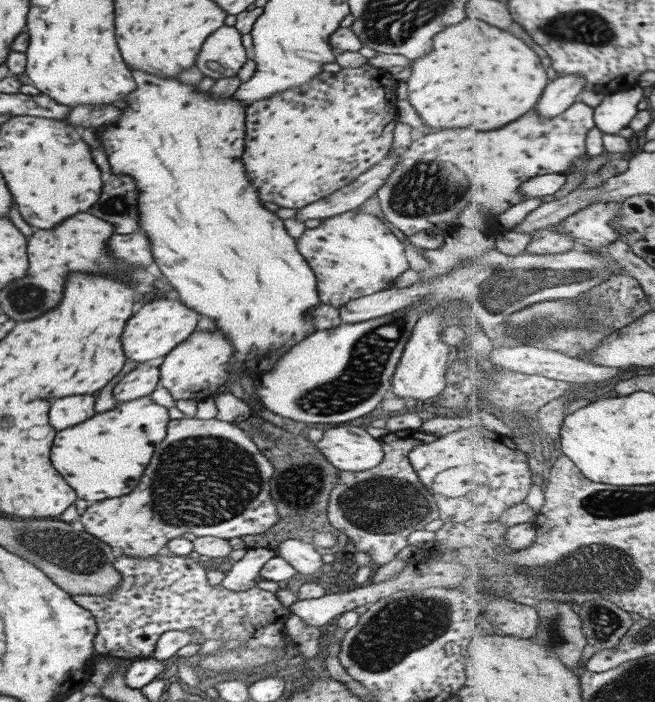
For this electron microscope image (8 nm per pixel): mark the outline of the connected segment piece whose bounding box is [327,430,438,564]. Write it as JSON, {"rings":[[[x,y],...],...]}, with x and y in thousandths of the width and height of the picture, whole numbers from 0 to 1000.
{"rings":[[[640,613],[594,615],[576,624],[585,645],[576,664],[551,672],[515,670],[518,689],[501,704],[501,745],[536,768],[544,786],[563,789],[565,802],[594,801],[621,776],[620,766],[631,755],[643,755],[669,738],[661,705],[646,694],[621,652],[634,635],[664,627],[664,621]]]}

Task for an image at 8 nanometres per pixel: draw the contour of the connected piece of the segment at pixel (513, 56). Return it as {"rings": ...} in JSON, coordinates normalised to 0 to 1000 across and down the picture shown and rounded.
{"rings":[[[707,28],[661,51],[661,71],[635,83],[618,118],[621,145],[655,182],[759,185],[820,151],[840,113],[826,83],[795,54],[737,28]]]}

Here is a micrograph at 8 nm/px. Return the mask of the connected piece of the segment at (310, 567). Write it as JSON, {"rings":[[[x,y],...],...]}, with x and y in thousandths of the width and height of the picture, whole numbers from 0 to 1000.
{"rings":[[[435,766],[418,778],[420,789],[437,798],[456,818],[484,818],[493,806],[490,791],[479,778],[466,769]]]}

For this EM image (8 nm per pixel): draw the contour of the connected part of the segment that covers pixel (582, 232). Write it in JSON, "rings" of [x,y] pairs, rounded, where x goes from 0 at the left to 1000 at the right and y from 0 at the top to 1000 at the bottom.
{"rings":[[[908,288],[856,316],[855,330],[878,340],[882,358],[933,349],[948,339],[947,330],[933,319],[948,303],[948,289]]]}

